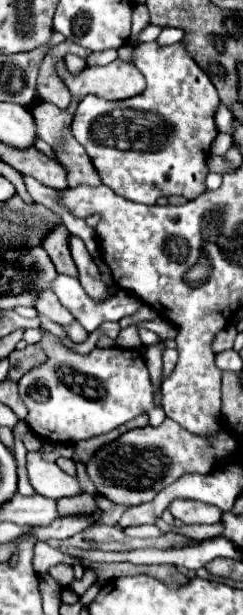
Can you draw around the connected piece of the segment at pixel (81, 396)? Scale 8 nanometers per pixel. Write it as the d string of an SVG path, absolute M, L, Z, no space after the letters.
M43 330L39 346L45 348L47 360L39 368L23 374L17 386L21 400L29 408L27 424L43 442L75 444L107 434L141 412L149 414L153 426L165 420L163 408L153 402L153 386L141 352L113 346L95 348L83 356L63 344L55 344L47 330Z

